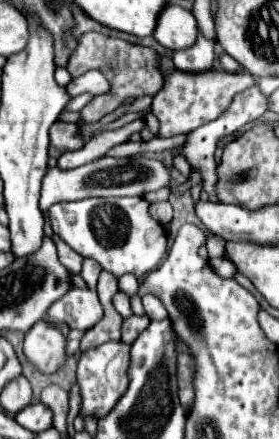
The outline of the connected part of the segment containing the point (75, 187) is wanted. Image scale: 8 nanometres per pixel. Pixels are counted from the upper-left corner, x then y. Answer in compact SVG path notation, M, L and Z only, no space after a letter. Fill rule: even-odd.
M101 157L97 161L91 161L77 169L47 169L41 185L41 199L39 207L43 213L49 213L49 207L61 201L77 201L87 197L121 197L121 195L133 195L143 197L149 191L157 191L161 187L167 187L171 183L169 169L155 159L147 157L129 157L129 159L117 159L117 157Z

